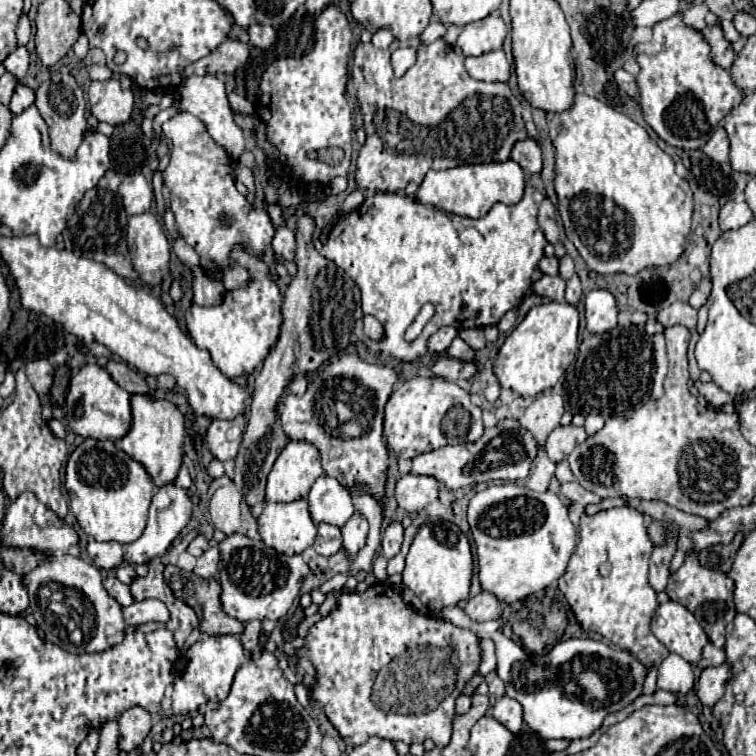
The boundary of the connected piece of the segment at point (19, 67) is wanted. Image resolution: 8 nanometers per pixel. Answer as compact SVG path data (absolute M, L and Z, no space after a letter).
M18 47L14 53L8 55L8 59L4 61L6 71L10 71L18 83L22 83L22 79L26 77L28 71L28 51L26 47Z

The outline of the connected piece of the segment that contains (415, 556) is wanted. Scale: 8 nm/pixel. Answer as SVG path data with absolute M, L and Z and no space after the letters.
M436 521L424 523L416 533L404 567L404 585L412 589L424 605L432 609L458 605L460 601L468 599L470 595L470 581L474 575L474 561L472 551L466 535L452 523Z

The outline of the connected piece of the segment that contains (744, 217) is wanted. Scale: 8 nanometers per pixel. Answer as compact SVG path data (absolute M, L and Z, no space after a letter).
M728 201L722 209L720 209L720 229L722 231L730 231L730 229L740 229L742 225L746 225L752 219L752 211L744 201Z

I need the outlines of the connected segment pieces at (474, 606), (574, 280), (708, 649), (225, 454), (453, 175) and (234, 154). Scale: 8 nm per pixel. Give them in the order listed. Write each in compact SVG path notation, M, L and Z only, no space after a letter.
M482 591L480 595L472 597L468 601L468 605L464 607L464 613L472 619L472 621L498 621L500 615L502 615L502 601L488 593L488 591Z
M572 275L568 281L566 281L566 303L570 305L576 305L582 297L582 289L580 289L580 279L578 275Z
M708 643L704 649L702 649L702 659L696 663L698 669L706 669L706 667L716 667L720 663L724 663L726 655L724 655L724 649L716 649L712 643Z
M238 417L236 421L212 421L206 433L208 447L212 455L220 461L236 459L238 447L242 443L242 431L244 431L244 417Z
M514 161L488 163L488 165L462 165L456 169L428 171L422 185L418 187L418 201L434 205L446 213L464 215L470 219L484 217L496 203L516 205L524 195L524 173Z
M188 77L184 81L184 85L180 85L180 95L182 95L182 99L180 99L178 110L196 115L206 125L208 135L228 153L230 159L236 161L244 151L244 133L234 123L232 109L228 105L228 97L226 97L222 81L218 77Z

